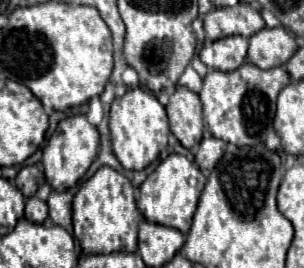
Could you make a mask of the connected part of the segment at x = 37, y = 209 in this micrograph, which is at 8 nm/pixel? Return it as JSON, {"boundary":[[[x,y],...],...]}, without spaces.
{"boundary":[[[36,196],[26,200],[26,220],[32,220],[32,224],[42,224],[48,218],[48,206],[46,202],[38,200]]]}

